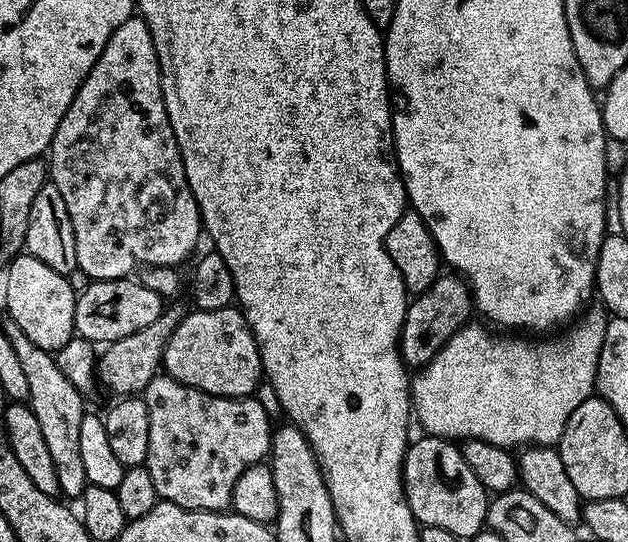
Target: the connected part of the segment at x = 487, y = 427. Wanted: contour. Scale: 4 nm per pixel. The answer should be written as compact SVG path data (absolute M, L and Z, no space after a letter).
M601 308L586 309L568 327L562 338L550 342L520 342L520 337L496 338L492 329L484 325L466 324L443 344L443 348L427 365L420 367L421 374L411 382L411 410L417 413L426 435L450 440L487 440L487 444L506 448L530 446L556 447L561 441L567 420L583 400L594 393L597 384L599 352L603 336L607 336L609 318Z

